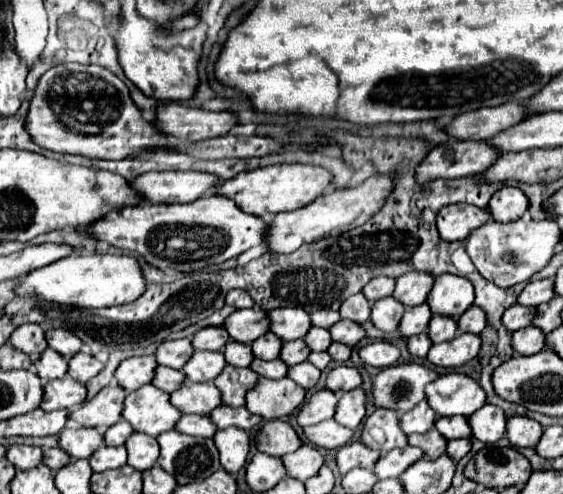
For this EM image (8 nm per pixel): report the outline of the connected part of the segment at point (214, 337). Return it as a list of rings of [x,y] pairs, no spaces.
[[[201,328],[193,336],[193,348],[195,350],[223,350],[225,342],[229,342],[229,334],[225,334],[223,328]]]

